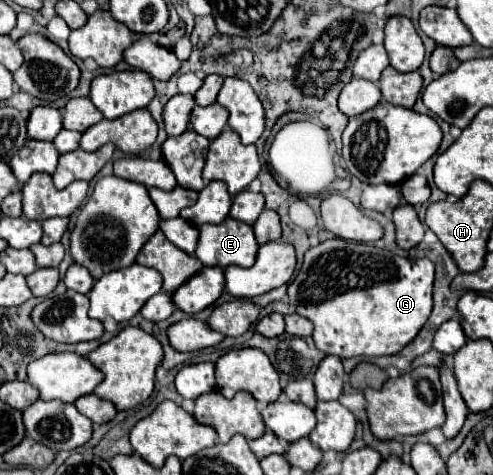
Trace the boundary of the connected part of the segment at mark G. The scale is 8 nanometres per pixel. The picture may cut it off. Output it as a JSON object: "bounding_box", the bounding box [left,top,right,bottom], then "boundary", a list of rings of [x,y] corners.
{"bounding_box":[289,239,435,359],"boundary":[[[327,239],[305,253],[299,275],[293,283],[289,283],[289,299],[295,313],[307,317],[315,325],[313,341],[319,351],[337,355],[341,359],[357,355],[397,355],[417,337],[433,311],[433,279],[435,265],[429,259],[407,259],[375,245],[345,239]]]}

